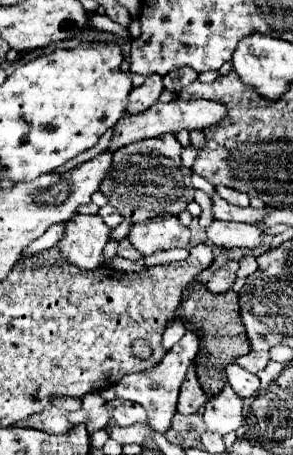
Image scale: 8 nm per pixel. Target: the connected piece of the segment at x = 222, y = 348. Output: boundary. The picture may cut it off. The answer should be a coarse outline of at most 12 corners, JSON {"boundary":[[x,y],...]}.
{"boundary":[[189,288],[177,310],[201,336],[197,374],[207,396],[225,366],[251,352],[239,294]]}

